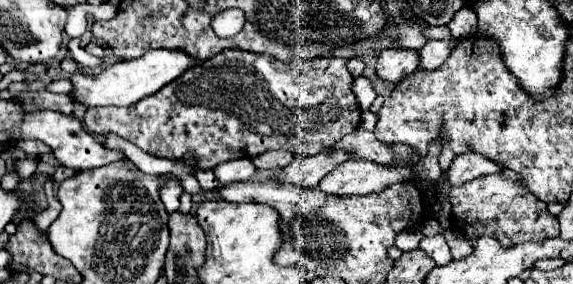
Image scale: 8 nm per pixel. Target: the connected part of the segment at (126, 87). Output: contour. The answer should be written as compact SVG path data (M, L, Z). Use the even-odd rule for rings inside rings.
M165 49L147 51L141 59L119 61L119 63L103 69L97 75L73 73L69 79L73 83L73 91L69 93L69 97L73 99L73 102L85 105L87 109L109 105L127 107L127 105L133 105L139 99L163 89L167 83L177 79L183 71L187 71L193 65L195 65L195 61L189 59L189 55L185 55L183 51L165 51Z

